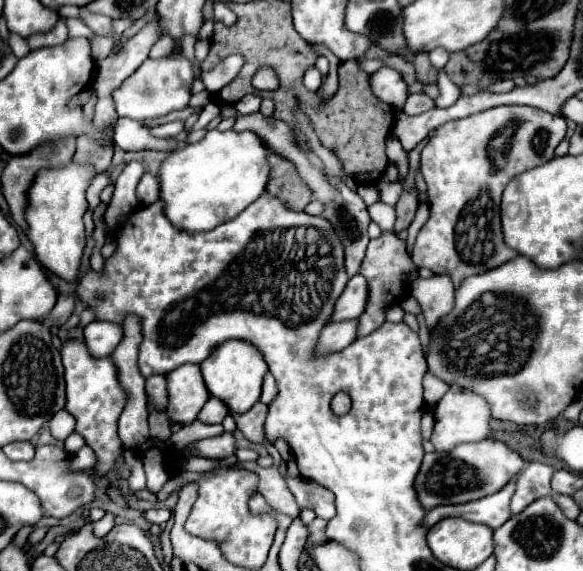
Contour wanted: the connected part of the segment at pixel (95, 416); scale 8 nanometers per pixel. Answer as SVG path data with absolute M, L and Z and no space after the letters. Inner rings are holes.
M83 341L63 343L61 357L65 365L65 383L67 383L65 409L77 419L75 431L83 435L87 445L95 451L99 459L97 471L105 475L109 469L115 467L115 459L121 453L121 441L117 435L117 419L125 405L125 393L117 381L117 369L111 363L111 357L103 357L103 359L91 357Z

